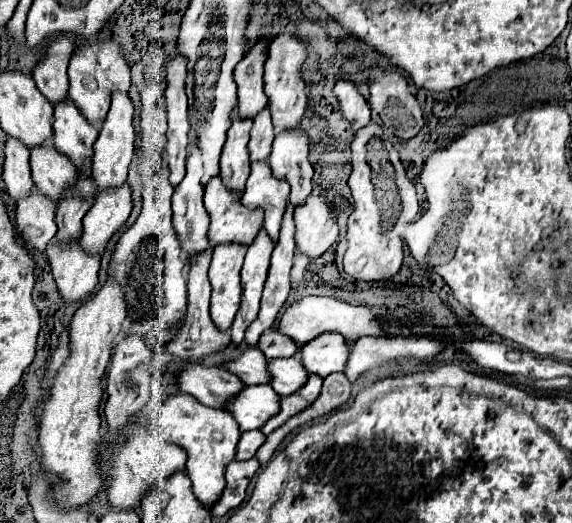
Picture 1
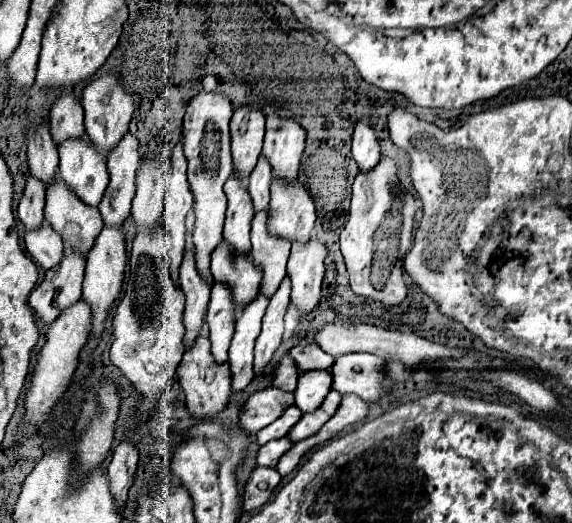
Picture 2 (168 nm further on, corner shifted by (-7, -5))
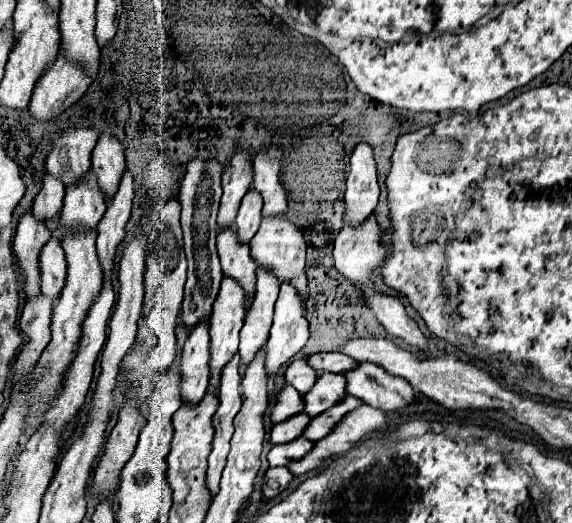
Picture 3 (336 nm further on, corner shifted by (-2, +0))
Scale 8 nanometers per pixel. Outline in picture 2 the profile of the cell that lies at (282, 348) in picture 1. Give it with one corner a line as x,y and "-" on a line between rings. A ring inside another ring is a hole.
316,343
308,345
296,345
290,349
290,355
296,359
298,367
302,371
312,371
312,369
330,369
334,365
334,357
324,353

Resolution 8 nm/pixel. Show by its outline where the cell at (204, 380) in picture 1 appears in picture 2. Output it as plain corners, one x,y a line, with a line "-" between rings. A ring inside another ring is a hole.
278,387
258,391
246,401
240,415
240,427
250,433
256,433
266,425
274,423
290,405
294,405
294,393
286,393

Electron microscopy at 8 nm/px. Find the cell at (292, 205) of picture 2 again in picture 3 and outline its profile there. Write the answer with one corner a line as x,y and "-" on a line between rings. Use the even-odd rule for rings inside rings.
287,216
283,218
263,218
261,226
251,240
251,256
259,266
267,266
275,272
279,282
289,280
297,292
305,298
307,296
307,276
305,276
305,252
307,252
307,240
303,236
303,230
293,224

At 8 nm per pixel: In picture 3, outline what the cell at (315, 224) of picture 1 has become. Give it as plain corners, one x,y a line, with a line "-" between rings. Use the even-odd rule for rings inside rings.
289,282
281,284
275,304
273,326
267,342
267,374
275,376
283,364
297,354
309,338
309,322
305,318
305,300

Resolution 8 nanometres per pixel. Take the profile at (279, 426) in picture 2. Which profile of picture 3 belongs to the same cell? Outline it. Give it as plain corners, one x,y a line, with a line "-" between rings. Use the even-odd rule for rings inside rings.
303,412
303,414
295,414
295,418
287,418
287,422
279,422
279,424
273,424
271,428
271,444
283,444
283,442
291,442
295,440
297,436
301,436
303,428
307,426
311,418

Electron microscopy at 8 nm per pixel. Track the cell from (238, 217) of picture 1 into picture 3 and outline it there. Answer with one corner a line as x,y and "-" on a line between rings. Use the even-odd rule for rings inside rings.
223,276
219,294
217,294
215,302
213,302
213,316
211,316
211,384
209,384
209,388
217,388
219,386
221,368
237,352
239,330
241,330
243,318
245,318
245,302
247,302
247,298
245,298
243,288
239,286
239,282
235,282
233,278

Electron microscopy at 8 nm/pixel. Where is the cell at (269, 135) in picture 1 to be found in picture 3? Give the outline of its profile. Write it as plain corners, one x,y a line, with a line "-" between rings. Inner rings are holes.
251,188
243,196
239,214
237,214
237,222
235,222
241,242
249,242
255,236
259,222
261,222
261,210
263,210
261,204
263,204
263,198
259,198
259,190
255,190
255,188

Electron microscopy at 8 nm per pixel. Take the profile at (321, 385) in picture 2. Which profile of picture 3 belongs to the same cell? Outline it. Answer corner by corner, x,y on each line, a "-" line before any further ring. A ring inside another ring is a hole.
321,374
319,382
303,396
305,414
311,418
325,412
345,396
345,376
343,374

